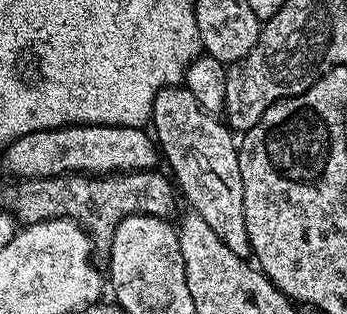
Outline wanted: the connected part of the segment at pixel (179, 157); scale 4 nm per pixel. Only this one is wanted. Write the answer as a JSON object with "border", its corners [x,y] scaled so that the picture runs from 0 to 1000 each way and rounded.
{"border":[[[533,268],[490,271],[455,293],[444,318],[441,398],[438,424],[461,465],[464,497],[490,522],[487,548],[533,650],[539,640],[548,650],[539,656],[571,678],[622,748],[634,748],[657,799],[718,822],[715,710],[703,710],[703,583],[692,570],[677,427],[620,363],[585,354],[565,303],[553,303]]]}

